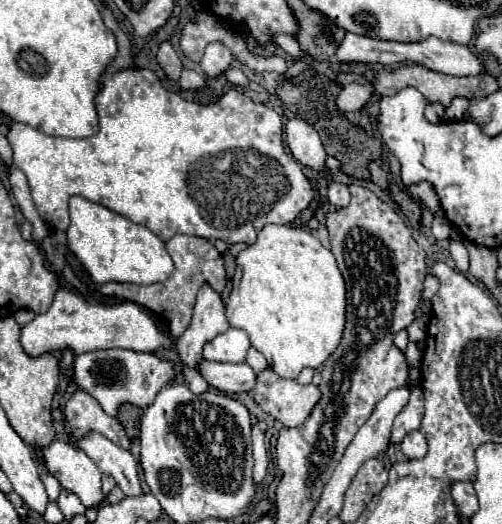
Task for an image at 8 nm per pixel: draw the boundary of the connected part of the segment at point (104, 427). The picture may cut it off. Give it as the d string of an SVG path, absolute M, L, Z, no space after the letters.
M77 389L73 393L73 397L67 401L65 419L76 438L84 437L87 435L87 431L97 431L123 449L131 447L131 441L123 429L123 425L115 417L109 417L99 407L99 403L83 389Z

